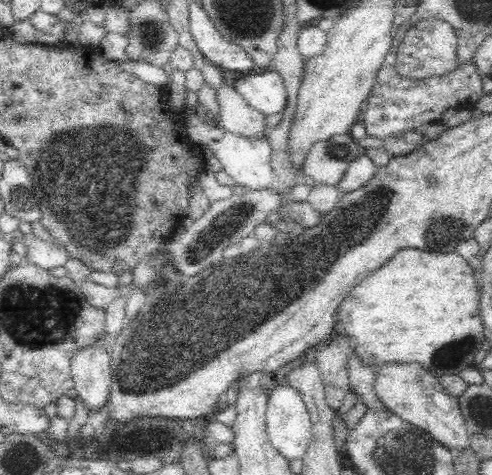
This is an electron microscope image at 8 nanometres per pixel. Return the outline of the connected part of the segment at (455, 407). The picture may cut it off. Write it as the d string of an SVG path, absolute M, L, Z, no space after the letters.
M416 363L380 365L376 369L373 392L387 410L430 433L434 441L444 445L448 450L455 448L460 453L469 449L471 432L465 425L457 397L444 390L436 374L427 371L422 365Z

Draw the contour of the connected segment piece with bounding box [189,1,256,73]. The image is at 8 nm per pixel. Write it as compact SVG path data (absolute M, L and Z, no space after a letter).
M191 1L189 17L193 39L211 65L238 73L256 70L252 57L241 46L228 42L218 32L202 5Z

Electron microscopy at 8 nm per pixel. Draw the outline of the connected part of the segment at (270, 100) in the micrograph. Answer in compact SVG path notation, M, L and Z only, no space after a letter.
M266 71L244 76L234 80L232 86L251 108L261 114L280 113L286 107L286 88L278 72Z

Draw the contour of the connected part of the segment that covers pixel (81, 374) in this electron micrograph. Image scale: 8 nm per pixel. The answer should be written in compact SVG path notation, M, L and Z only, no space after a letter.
M99 340L76 354L71 375L74 390L88 412L104 409L111 393L112 367L110 353Z

